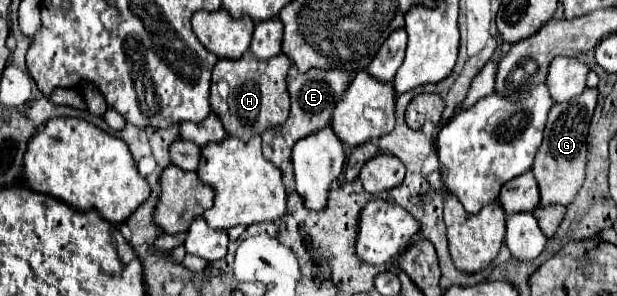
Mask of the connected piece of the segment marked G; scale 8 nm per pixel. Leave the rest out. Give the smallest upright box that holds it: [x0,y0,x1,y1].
[531,89,597,205]

